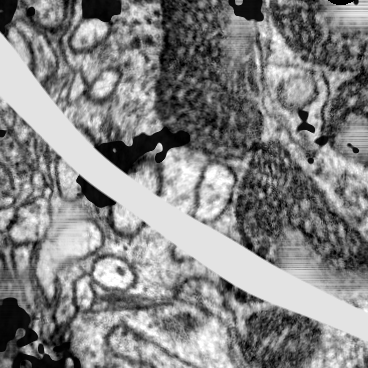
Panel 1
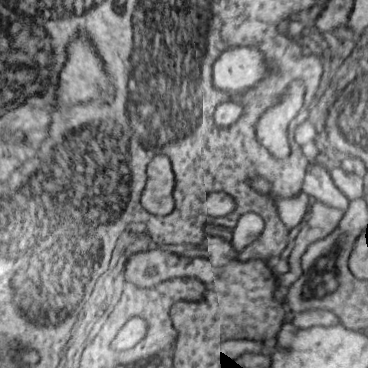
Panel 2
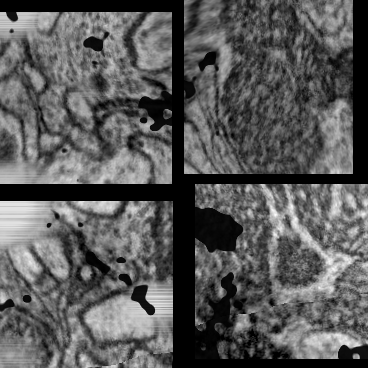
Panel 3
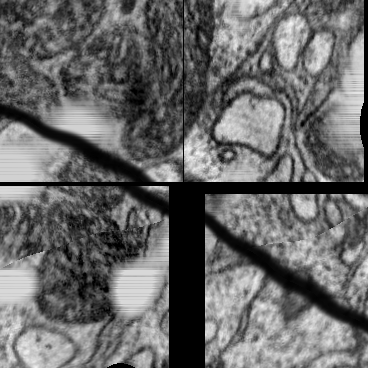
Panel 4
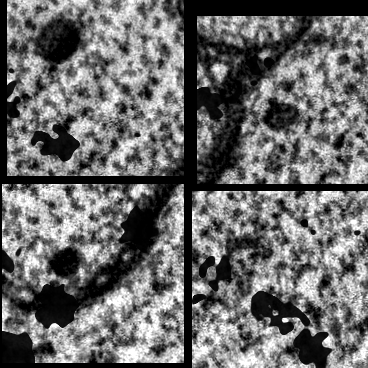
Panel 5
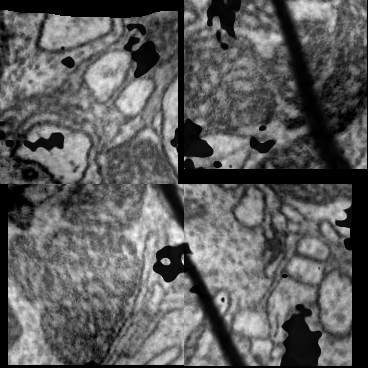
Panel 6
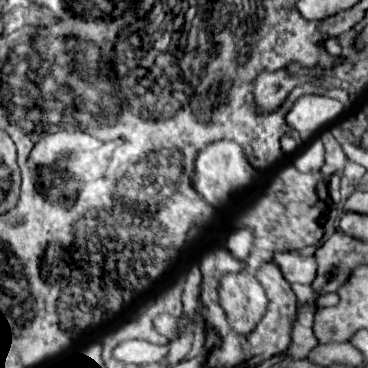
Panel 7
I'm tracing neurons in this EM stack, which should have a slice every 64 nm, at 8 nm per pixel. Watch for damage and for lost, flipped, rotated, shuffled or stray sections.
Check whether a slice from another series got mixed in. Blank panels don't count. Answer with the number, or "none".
5

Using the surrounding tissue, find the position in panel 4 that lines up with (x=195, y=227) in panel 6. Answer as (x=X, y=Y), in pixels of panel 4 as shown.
(x=252, y=211)

